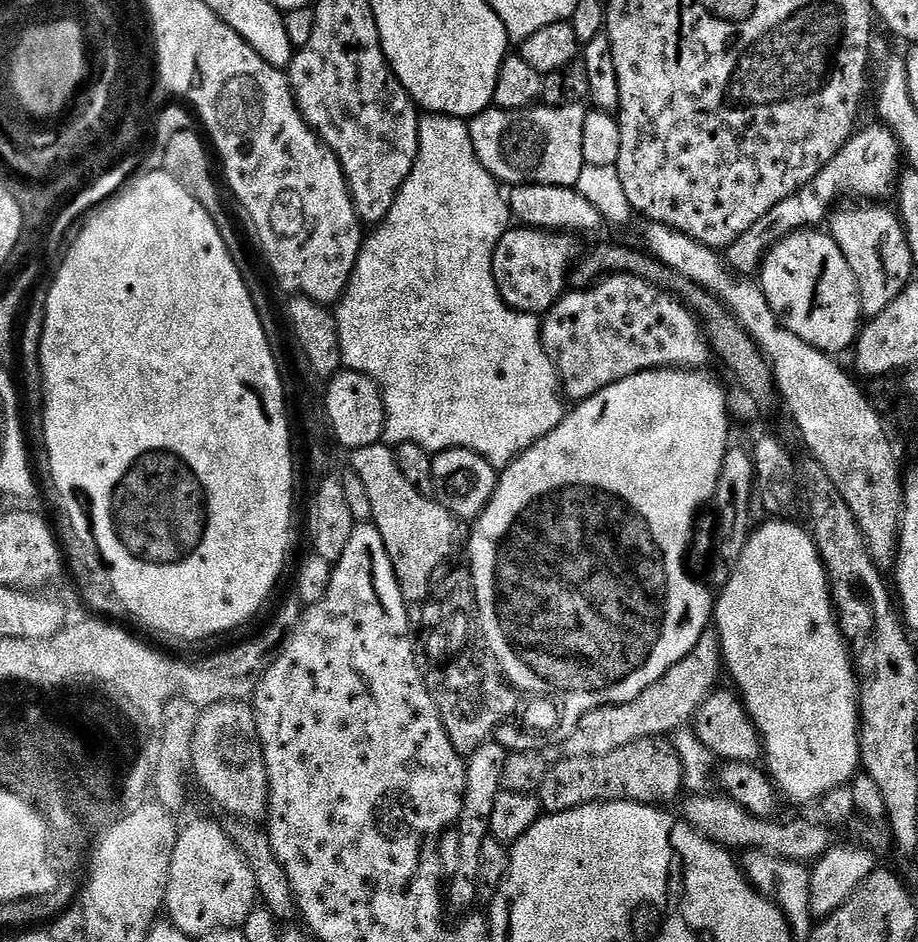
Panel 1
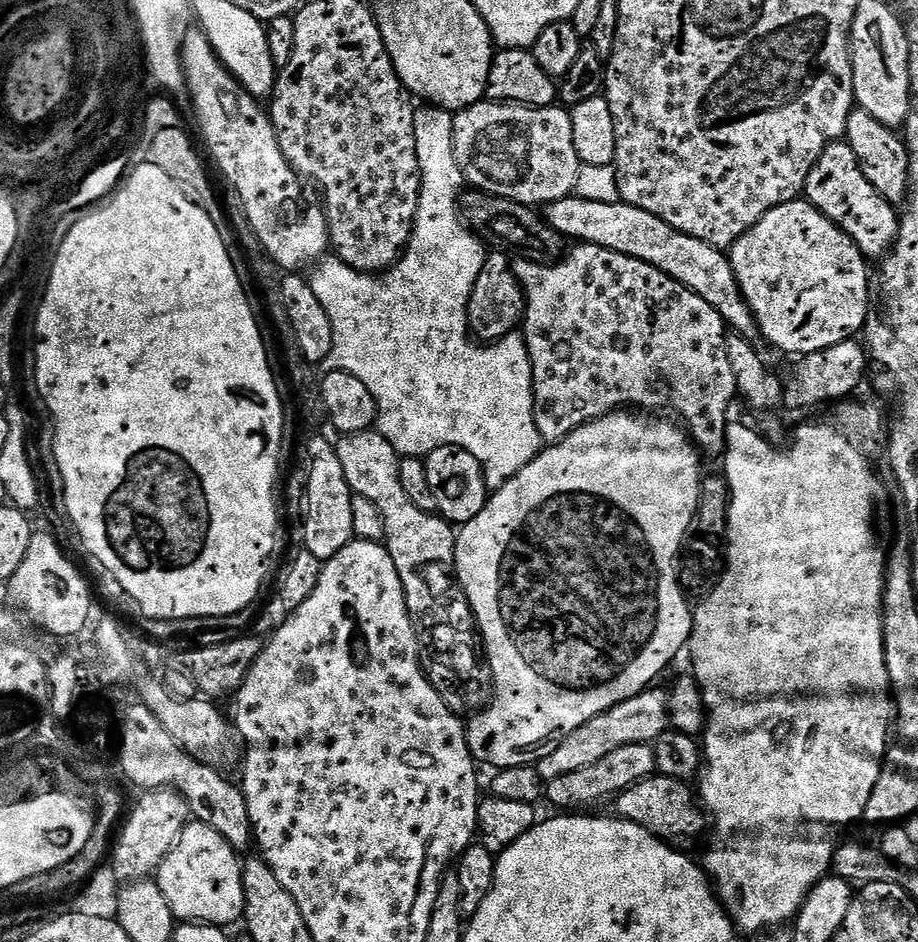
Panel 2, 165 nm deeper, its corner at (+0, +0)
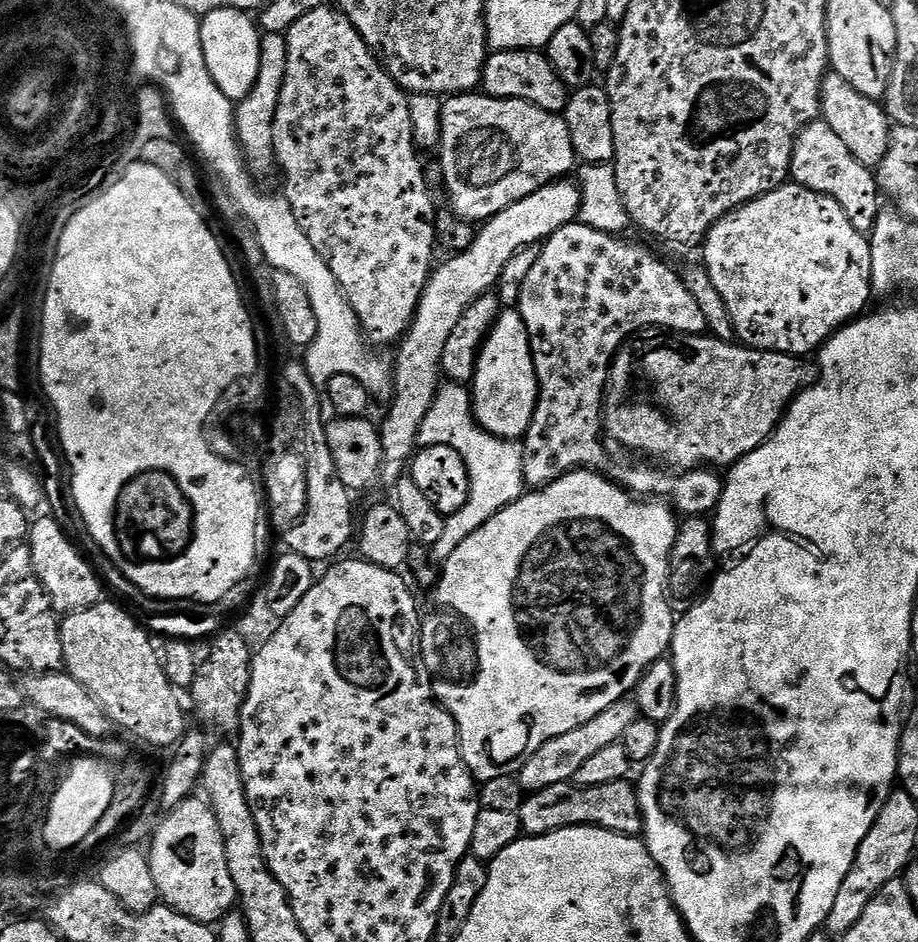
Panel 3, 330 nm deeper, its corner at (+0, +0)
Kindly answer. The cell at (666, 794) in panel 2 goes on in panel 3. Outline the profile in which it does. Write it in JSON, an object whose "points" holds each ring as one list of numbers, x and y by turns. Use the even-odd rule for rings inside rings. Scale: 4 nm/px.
{"points":[[625,778,606,782,606,786,577,788,575,784,546,786,546,790,525,795,518,813,520,831,524,836,550,834,559,828,605,828,623,836,639,837,642,832,640,803,636,797,636,784]]}

